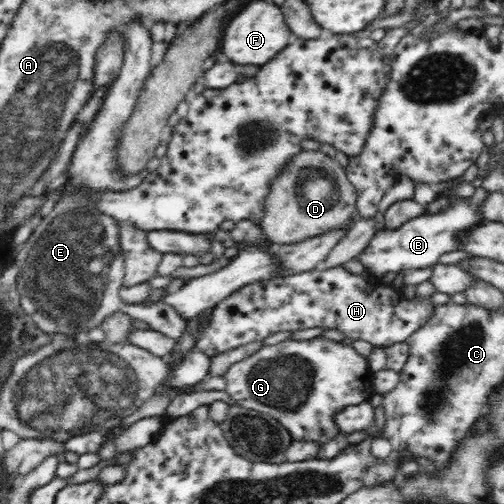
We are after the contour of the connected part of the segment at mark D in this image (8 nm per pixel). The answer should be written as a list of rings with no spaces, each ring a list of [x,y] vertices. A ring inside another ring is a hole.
[[[300,148],[300,152],[280,171],[281,174],[271,183],[261,209],[264,218],[259,226],[271,243],[296,244],[328,230],[342,226],[351,228],[355,224],[358,215],[356,190],[336,159],[324,155],[322,151]]]

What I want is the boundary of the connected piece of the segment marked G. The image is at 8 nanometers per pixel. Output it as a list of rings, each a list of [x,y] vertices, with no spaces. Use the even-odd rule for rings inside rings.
[[[321,337],[310,340],[286,339],[274,345],[264,345],[252,356],[233,364],[223,374],[226,379],[225,391],[233,400],[233,404],[269,414],[288,429],[293,442],[311,440],[317,442],[320,447],[330,442],[340,431],[334,421],[336,412],[370,401],[375,394],[375,388],[369,384],[372,376],[373,372],[366,357],[358,354],[352,345]]]

